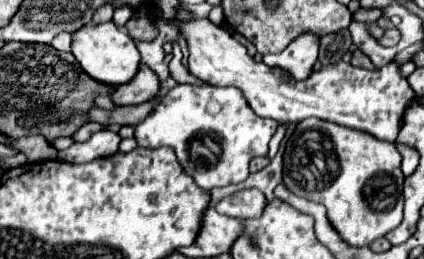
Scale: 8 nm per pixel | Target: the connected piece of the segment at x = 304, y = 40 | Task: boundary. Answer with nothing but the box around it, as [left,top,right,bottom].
[263,33,319,81]

